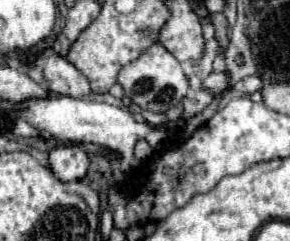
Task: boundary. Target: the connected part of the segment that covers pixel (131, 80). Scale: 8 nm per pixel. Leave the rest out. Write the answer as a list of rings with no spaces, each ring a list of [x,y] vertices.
[[[155,43],[145,53],[141,53],[133,63],[125,65],[119,73],[119,85],[135,105],[153,113],[163,113],[175,107],[189,91],[189,81],[181,69],[181,63],[161,43]]]

